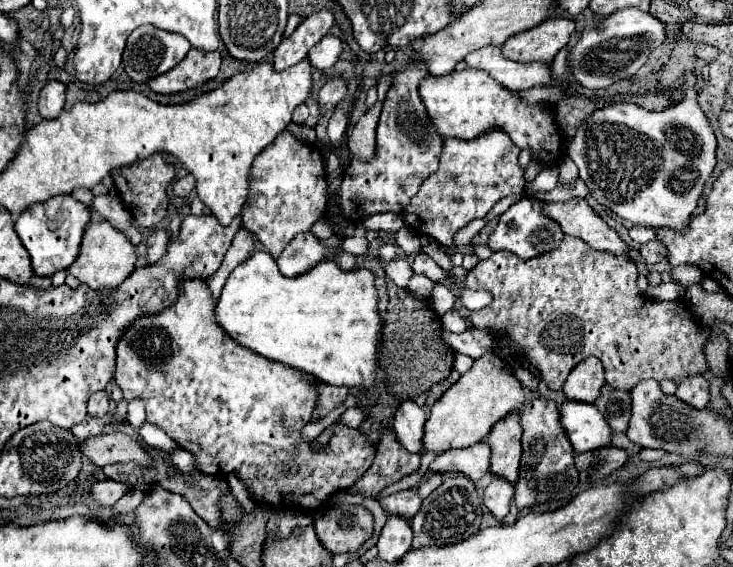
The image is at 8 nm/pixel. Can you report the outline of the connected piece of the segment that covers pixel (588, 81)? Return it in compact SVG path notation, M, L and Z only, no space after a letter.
M619 9L579 35L579 41L569 49L569 71L581 87L591 91L605 89L621 79L633 77L643 67L649 53L663 43L665 27L659 19L639 9Z

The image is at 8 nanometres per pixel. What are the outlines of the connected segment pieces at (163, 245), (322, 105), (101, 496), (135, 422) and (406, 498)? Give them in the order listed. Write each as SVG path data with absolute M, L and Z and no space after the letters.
M155 229L149 235L149 239L147 239L147 255L145 255L149 265L157 263L157 259L167 251L167 243L169 243L169 237L167 237L167 233L163 229Z
M343 77L329 79L329 83L323 85L323 89L319 91L319 115L333 111L333 107L337 107L343 101L345 93L347 93L347 85Z
M105 479L105 481L97 481L93 485L91 493L93 493L93 499L99 501L99 505L111 507L129 491L131 491L131 485L121 483L121 481L113 481L113 479Z
M133 399L133 401L129 403L127 419L129 419L129 425L131 425L135 431L143 425L143 421L145 421L145 405L141 403L141 399L139 399L139 401Z
M407 489L407 491L399 491L399 493L393 493L385 499L381 499L381 507L393 515L401 515L405 519L411 519L415 517L415 513L419 511L423 499L419 497L417 489Z

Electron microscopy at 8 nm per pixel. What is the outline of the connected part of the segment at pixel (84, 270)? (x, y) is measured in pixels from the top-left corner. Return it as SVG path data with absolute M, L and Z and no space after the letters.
M93 221L93 223L89 223L89 227L85 231L79 257L77 257L75 265L71 265L71 269L67 269L67 273L71 273L75 279L79 279L81 283L85 283L91 289L115 287L133 273L135 261L137 261L137 249L125 237L123 231L115 229L107 221L101 221L101 223Z

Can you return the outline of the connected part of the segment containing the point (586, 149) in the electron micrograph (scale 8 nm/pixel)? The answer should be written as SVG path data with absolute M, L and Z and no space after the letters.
M685 97L679 105L663 111L647 111L635 103L609 103L593 111L569 141L569 157L579 167L579 177L589 187L591 195L605 205L613 215L647 227L671 227L683 231L697 207L703 183L711 177L715 167L717 139L709 119L697 105L695 97Z

